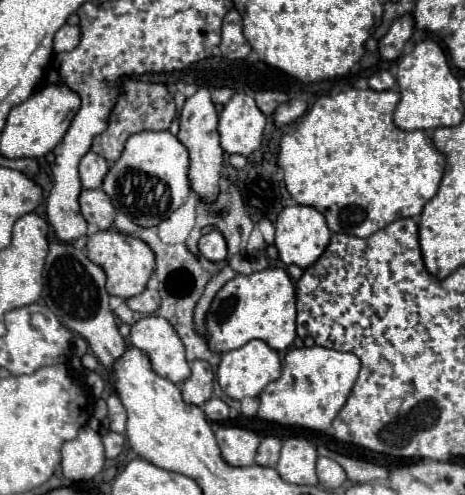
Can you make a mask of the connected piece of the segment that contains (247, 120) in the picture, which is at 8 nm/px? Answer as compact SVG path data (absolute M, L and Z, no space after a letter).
M235 93L219 115L219 137L221 149L229 155L241 153L249 157L261 145L265 115L255 105L255 99L243 93Z

